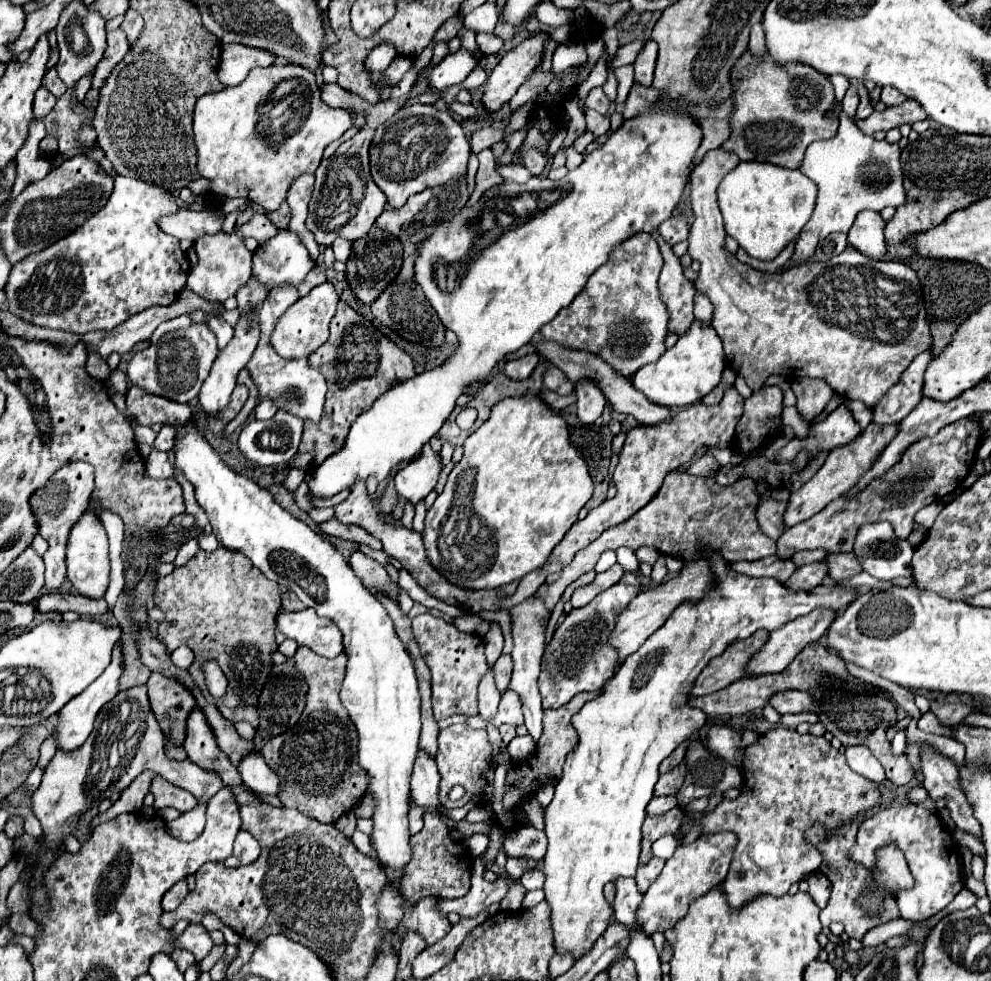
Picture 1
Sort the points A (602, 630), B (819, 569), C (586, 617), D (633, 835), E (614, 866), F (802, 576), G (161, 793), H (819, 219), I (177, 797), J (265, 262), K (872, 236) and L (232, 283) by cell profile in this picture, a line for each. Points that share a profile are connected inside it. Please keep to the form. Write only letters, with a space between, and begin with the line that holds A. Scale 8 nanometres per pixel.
A C
B F
D E
G I
H
J
K
L

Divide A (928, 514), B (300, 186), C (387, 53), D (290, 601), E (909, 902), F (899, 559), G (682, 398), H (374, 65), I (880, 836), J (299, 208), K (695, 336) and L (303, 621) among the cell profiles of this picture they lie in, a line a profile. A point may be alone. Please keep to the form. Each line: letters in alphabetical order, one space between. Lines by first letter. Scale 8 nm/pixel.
A
B J
C H
D
E I
F
G K
L

